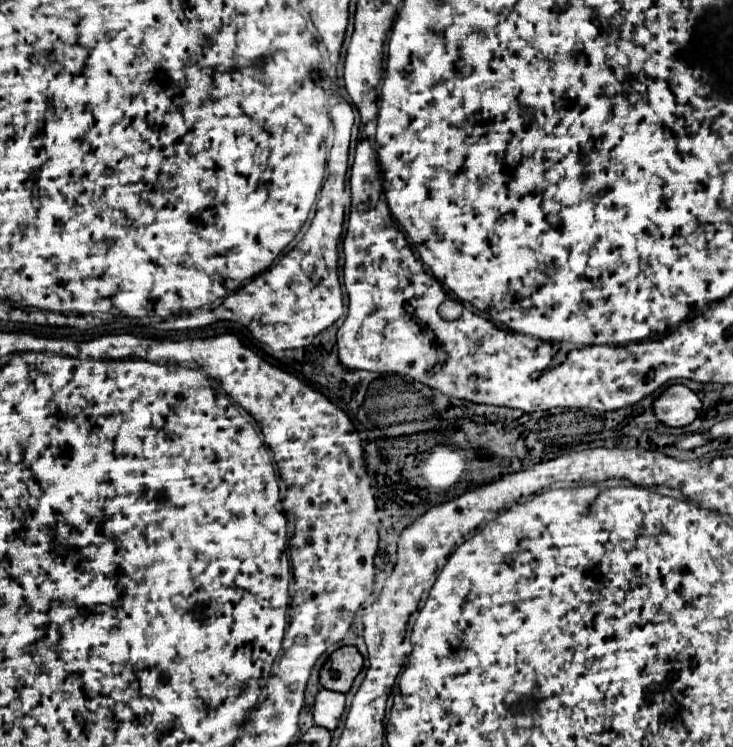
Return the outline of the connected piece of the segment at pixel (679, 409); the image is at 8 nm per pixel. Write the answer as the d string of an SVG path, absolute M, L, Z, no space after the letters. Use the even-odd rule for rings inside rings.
M670 385L656 401L654 413L668 427L690 425L702 409L702 401L686 385Z

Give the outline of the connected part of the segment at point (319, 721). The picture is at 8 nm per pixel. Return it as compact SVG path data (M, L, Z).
M320 689L316 695L316 703L314 703L312 713L314 713L316 725L334 731L342 713L344 713L344 693Z

